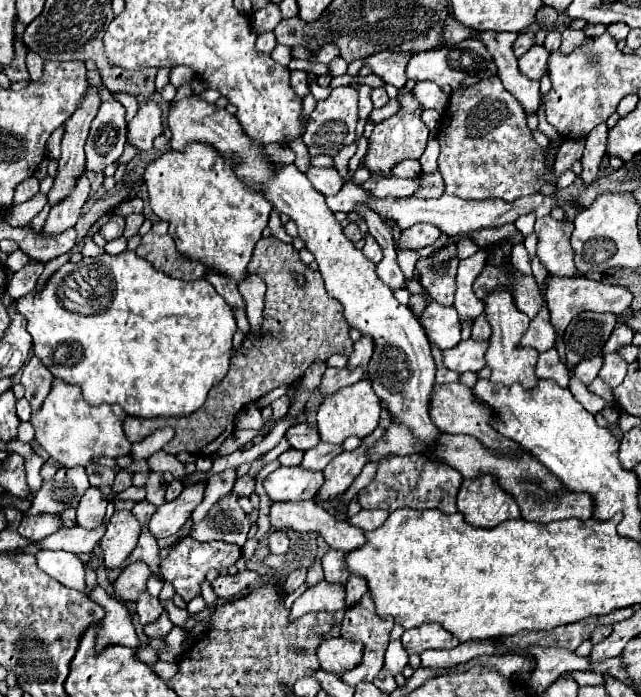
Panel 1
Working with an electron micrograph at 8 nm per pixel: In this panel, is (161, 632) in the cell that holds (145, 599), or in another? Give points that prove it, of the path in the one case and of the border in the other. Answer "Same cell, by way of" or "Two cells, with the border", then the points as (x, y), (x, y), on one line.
Two cells, with the border (144, 625), (156, 622), (156, 620), (160, 619), (160, 616), (165, 611)

